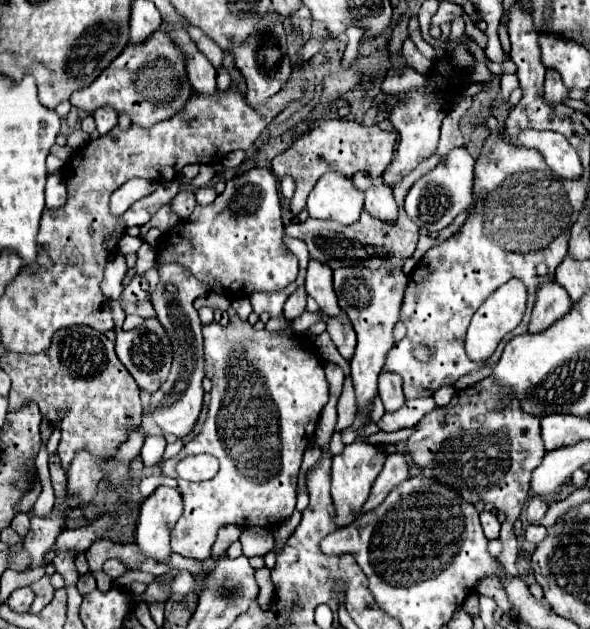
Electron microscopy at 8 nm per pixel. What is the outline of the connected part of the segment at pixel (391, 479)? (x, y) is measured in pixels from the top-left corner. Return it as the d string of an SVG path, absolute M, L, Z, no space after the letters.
M402 452L388 454L386 464L384 464L384 470L376 478L374 488L372 488L372 494L370 494L370 498L368 498L362 514L370 512L376 506L380 506L380 502L384 502L384 498L390 494L390 490L396 488L406 478L408 478L408 462L406 462L406 456Z

